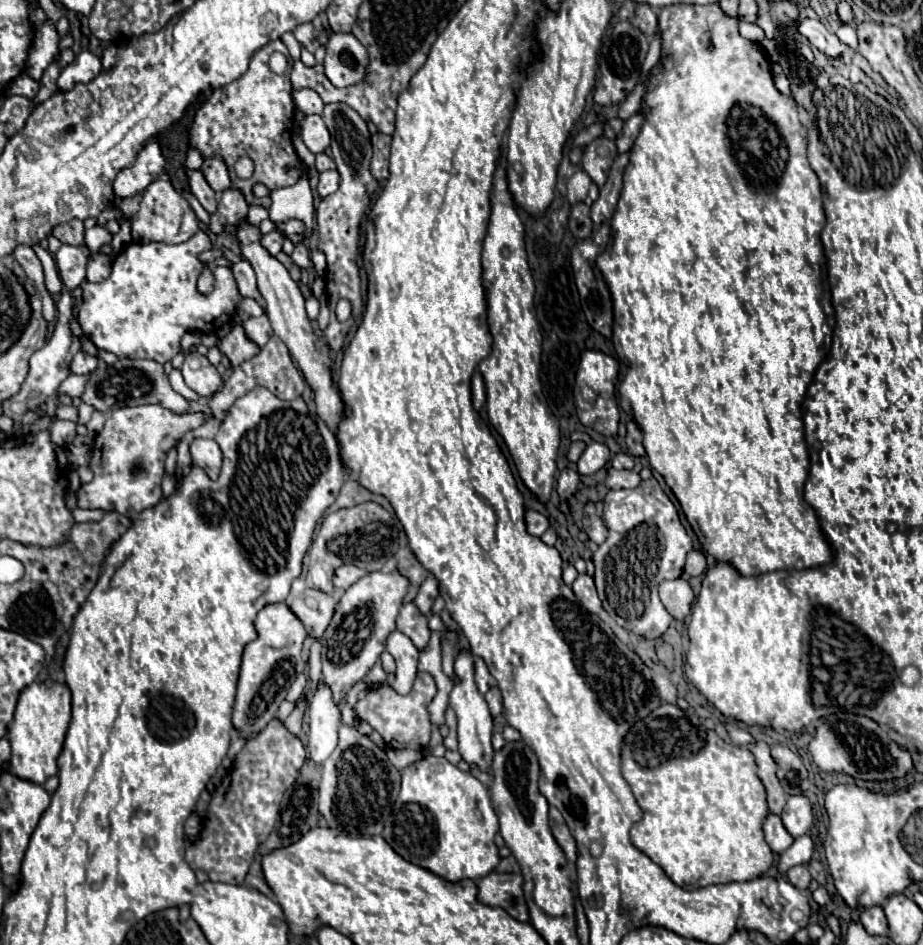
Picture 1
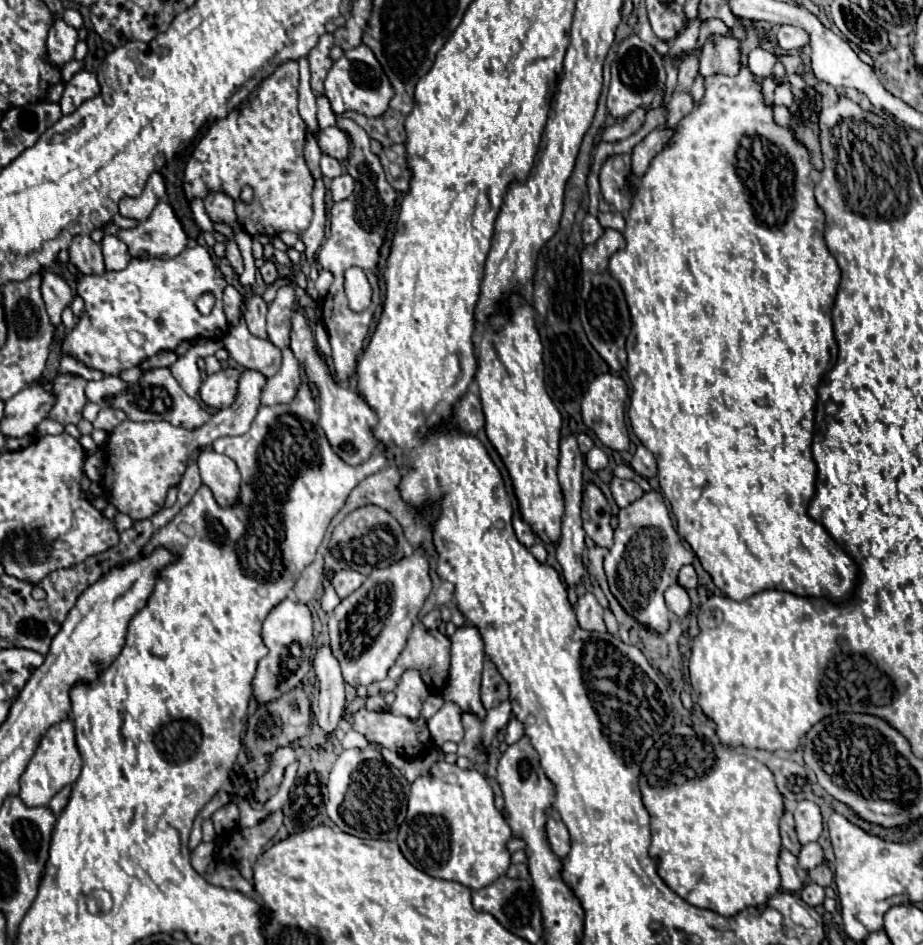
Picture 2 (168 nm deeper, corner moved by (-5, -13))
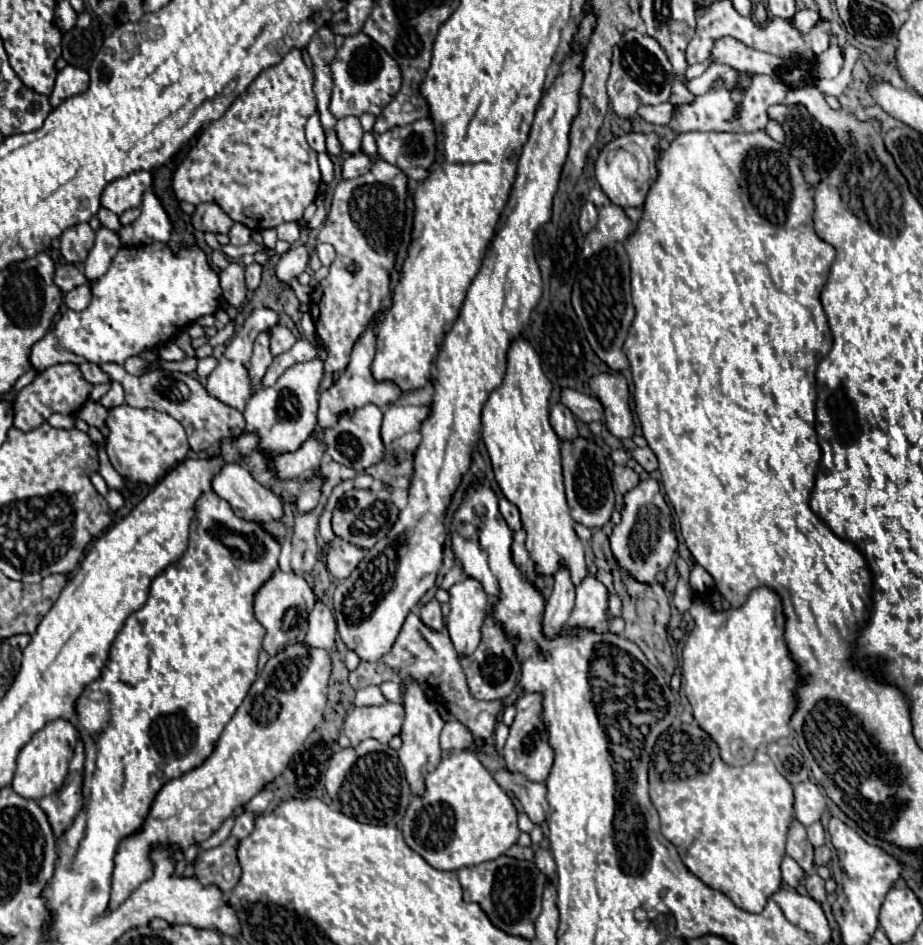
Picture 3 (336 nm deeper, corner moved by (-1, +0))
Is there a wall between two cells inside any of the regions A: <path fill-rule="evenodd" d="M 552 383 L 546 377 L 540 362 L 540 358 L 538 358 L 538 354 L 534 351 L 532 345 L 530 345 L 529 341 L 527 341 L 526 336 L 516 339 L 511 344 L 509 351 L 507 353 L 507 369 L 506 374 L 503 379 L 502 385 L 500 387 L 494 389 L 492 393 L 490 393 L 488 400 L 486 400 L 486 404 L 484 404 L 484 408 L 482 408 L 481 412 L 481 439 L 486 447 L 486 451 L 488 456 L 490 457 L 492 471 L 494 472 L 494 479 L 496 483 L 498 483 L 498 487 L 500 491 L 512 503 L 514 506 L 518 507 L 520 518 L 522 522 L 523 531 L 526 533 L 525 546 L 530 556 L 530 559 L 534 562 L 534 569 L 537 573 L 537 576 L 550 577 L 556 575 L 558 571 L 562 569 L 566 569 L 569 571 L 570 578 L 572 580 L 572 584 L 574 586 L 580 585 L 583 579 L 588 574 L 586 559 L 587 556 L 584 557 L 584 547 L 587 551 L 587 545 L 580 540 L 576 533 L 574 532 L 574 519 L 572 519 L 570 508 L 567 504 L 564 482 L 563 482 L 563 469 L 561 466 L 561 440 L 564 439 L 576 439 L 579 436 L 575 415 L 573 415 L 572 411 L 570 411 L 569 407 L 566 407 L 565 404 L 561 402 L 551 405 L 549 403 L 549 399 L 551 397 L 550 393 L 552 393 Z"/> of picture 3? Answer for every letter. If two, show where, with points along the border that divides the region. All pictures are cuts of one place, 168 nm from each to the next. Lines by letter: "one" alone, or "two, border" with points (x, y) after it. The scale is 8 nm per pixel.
A: two, border (551, 405), (548, 411), (549, 424), (561, 439)

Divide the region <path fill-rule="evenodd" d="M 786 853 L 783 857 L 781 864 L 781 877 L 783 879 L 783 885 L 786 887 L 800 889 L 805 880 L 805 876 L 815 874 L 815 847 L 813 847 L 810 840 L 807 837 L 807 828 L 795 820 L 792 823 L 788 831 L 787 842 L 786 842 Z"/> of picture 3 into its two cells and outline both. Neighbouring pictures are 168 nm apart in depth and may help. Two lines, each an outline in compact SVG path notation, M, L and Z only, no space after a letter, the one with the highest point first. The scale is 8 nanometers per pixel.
M795 820L788 831L786 853L792 857L803 871L805 876L815 874L815 847L807 837L807 828Z
M786 855L781 864L781 877L784 886L800 889L805 880L805 871L792 857Z

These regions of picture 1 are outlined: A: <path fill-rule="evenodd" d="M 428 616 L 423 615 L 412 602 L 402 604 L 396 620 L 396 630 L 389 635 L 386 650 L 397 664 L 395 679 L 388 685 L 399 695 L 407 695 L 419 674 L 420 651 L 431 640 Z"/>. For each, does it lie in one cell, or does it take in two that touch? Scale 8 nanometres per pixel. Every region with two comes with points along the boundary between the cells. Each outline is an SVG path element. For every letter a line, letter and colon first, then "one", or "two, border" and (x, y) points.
A: two, border (396, 630), (398, 629), (402, 632), (419, 651)

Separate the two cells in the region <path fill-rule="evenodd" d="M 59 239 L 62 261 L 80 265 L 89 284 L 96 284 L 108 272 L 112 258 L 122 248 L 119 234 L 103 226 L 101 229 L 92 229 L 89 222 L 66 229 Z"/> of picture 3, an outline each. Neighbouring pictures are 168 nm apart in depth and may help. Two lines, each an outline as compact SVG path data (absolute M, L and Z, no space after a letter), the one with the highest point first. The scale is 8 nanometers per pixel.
M89 222L63 231L59 238L62 261L81 266L94 247L95 235L96 230L90 227Z
M103 226L96 230L94 247L81 265L89 284L96 284L108 272L112 258L120 248L119 234Z

